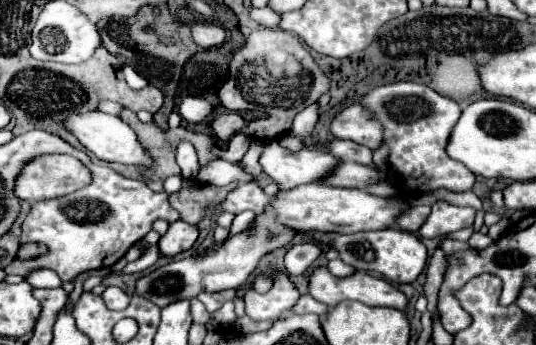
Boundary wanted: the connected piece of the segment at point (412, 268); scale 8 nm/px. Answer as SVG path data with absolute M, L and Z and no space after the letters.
M381 229L381 231L359 231L351 235L343 233L323 233L323 231L305 231L309 241L315 241L319 245L331 245L339 251L339 257L343 263L355 267L355 269L373 269L387 277L393 283L413 283L421 271L427 265L427 249L421 243L417 233L407 233L403 229Z

